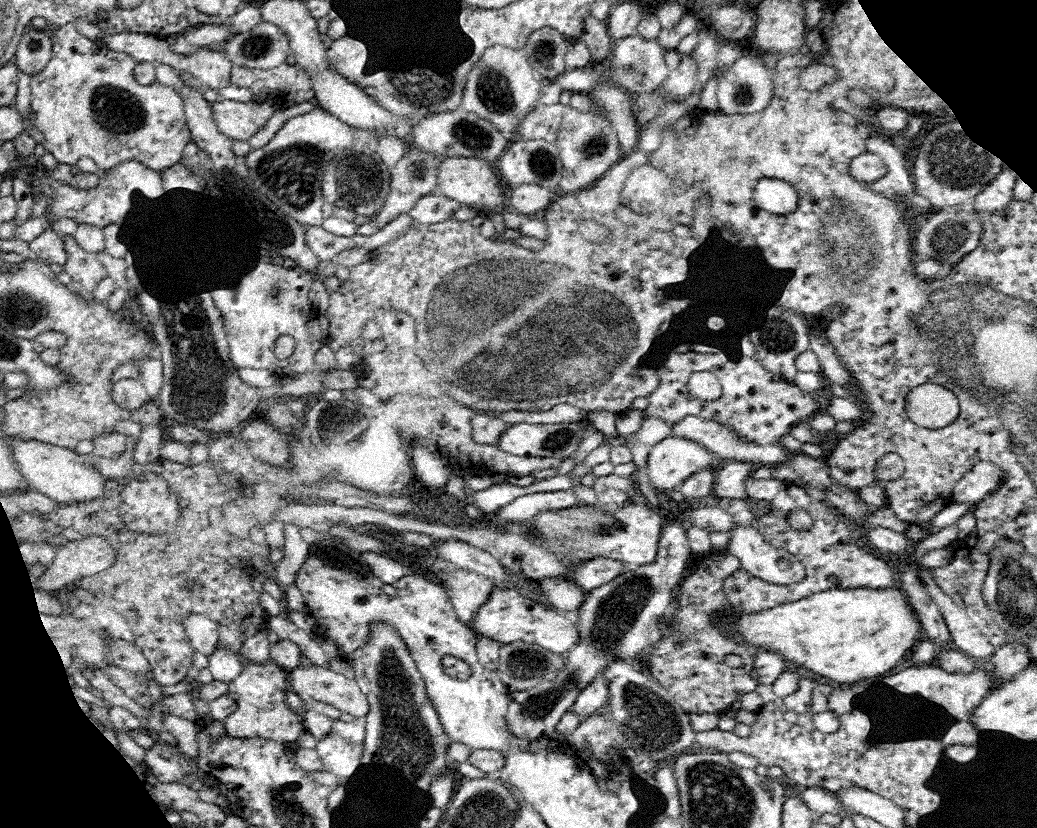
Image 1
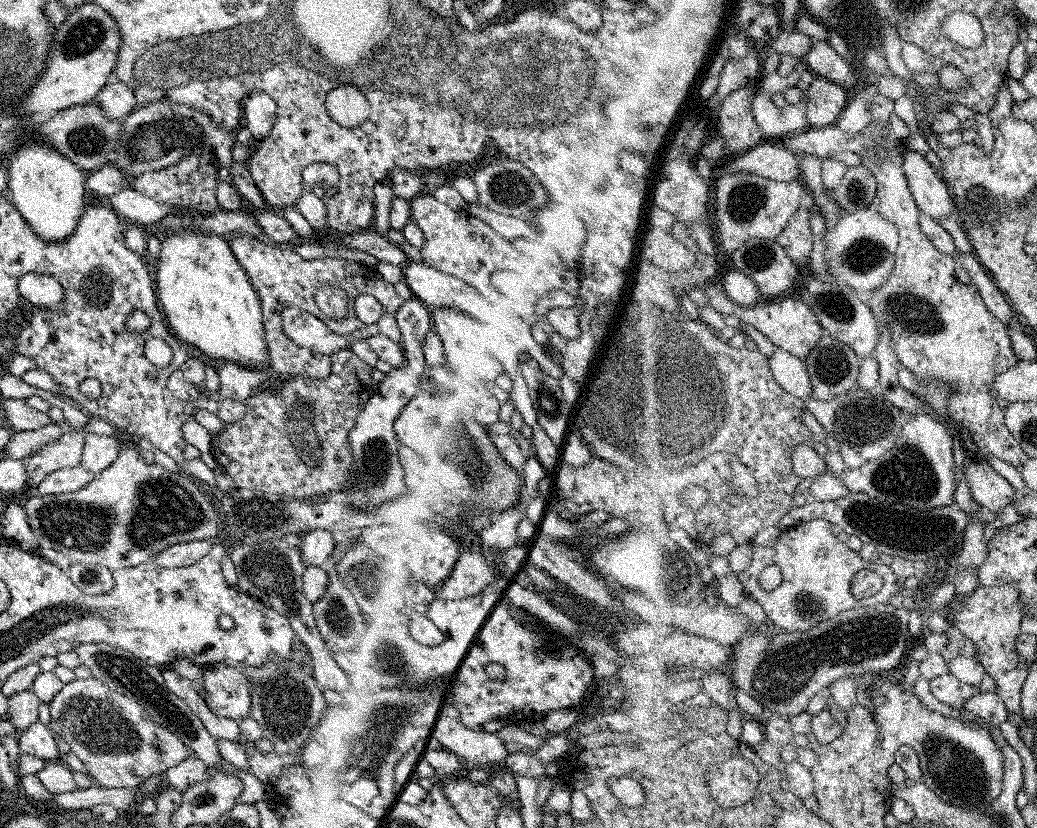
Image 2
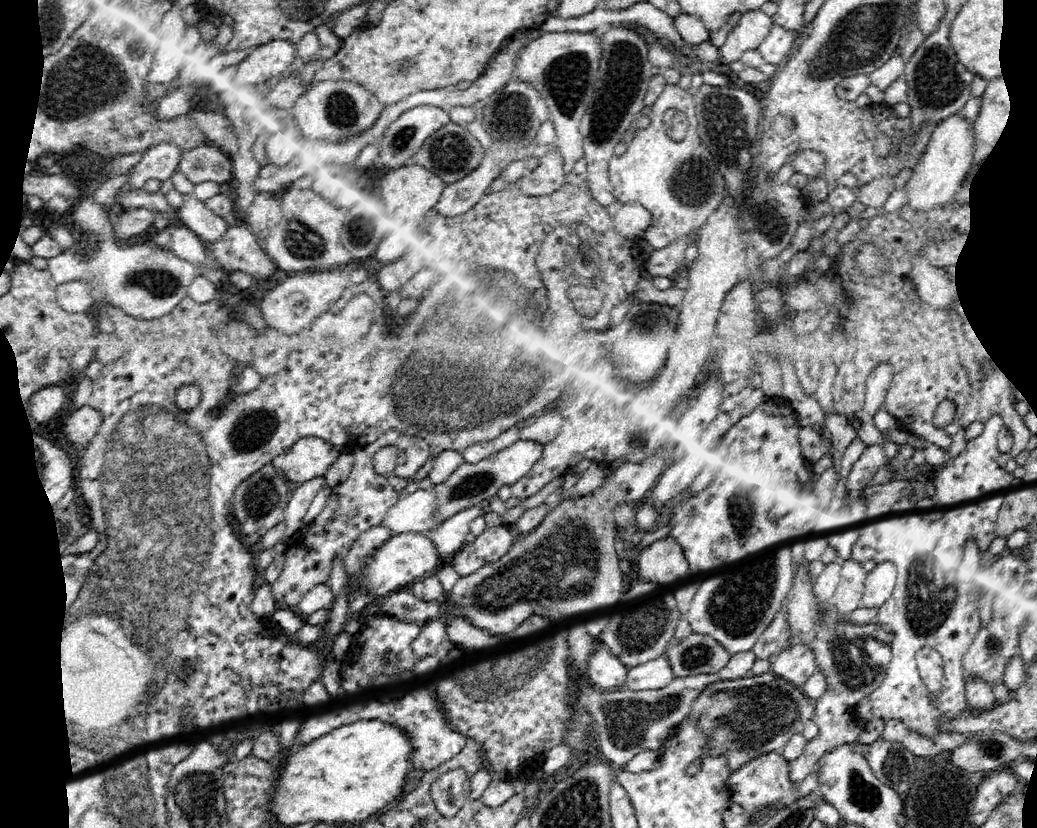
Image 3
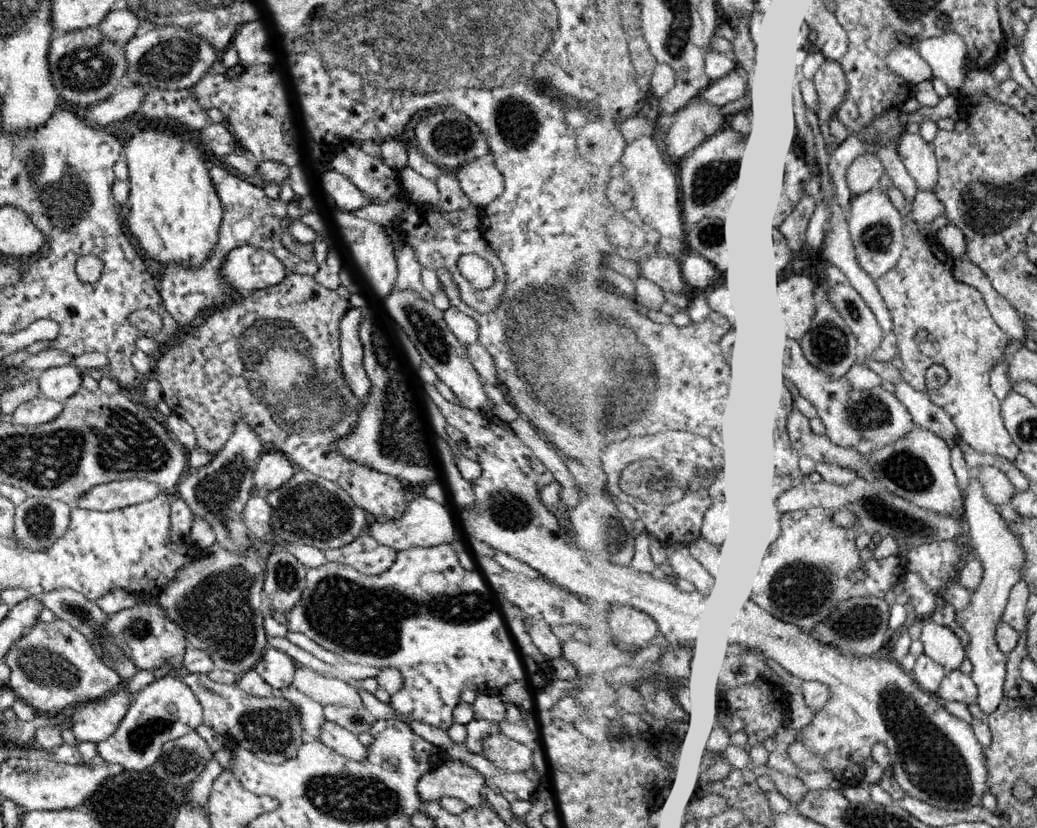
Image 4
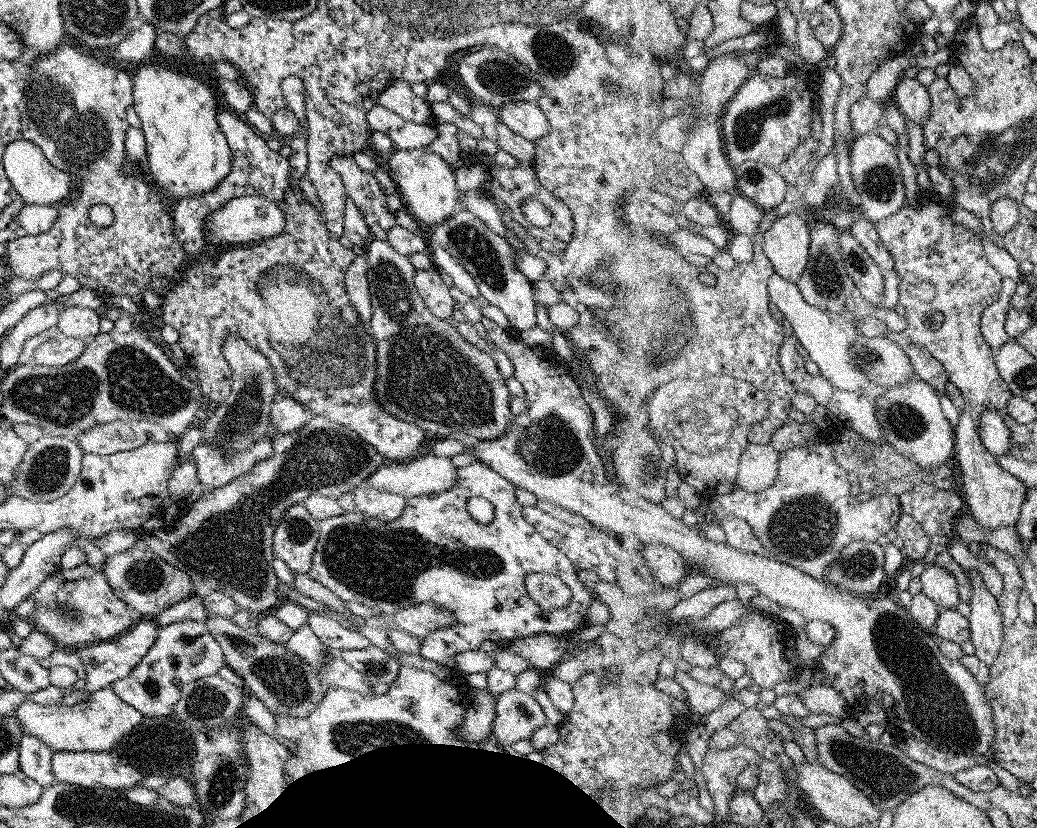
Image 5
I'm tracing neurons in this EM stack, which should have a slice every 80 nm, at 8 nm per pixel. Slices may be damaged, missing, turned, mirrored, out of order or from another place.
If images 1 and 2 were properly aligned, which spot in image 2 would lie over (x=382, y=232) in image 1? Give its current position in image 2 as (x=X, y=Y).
(x=802, y=431)

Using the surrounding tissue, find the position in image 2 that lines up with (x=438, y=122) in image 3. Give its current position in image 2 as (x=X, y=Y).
(x=865, y=349)

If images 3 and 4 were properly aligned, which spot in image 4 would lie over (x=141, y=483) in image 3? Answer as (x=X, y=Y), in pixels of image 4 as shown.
(x=473, y=18)

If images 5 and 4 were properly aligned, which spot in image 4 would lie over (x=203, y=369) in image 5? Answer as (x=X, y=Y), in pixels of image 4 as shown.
(x=188, y=423)

